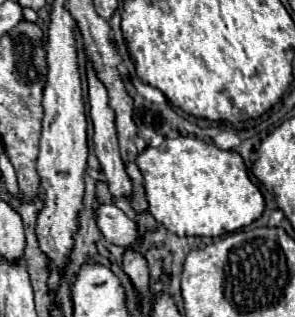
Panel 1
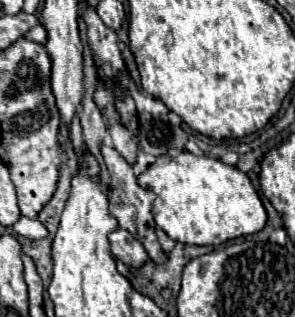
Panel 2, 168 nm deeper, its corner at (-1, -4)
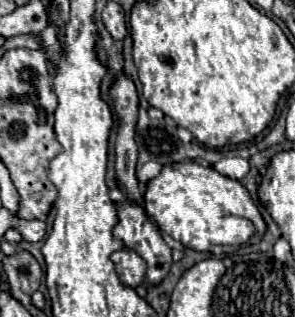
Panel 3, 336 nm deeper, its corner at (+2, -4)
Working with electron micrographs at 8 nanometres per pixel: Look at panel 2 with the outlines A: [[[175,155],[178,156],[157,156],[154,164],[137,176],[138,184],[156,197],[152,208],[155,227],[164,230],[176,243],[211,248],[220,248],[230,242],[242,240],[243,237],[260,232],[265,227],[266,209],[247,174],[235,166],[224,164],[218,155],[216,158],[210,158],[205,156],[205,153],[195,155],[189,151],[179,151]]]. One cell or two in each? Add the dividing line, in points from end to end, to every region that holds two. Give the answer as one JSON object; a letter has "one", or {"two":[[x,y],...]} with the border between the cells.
{"A":"one"}

